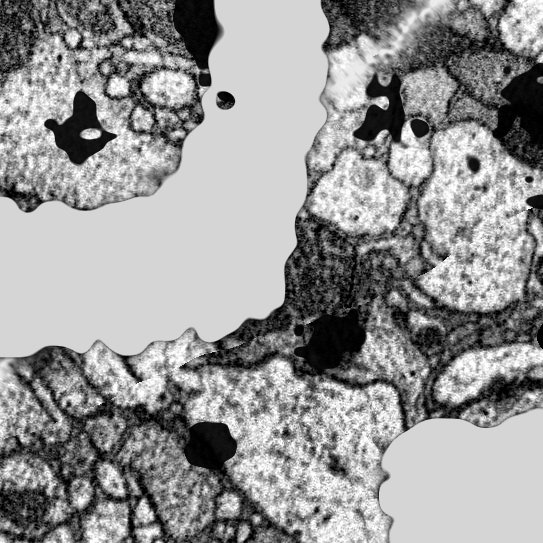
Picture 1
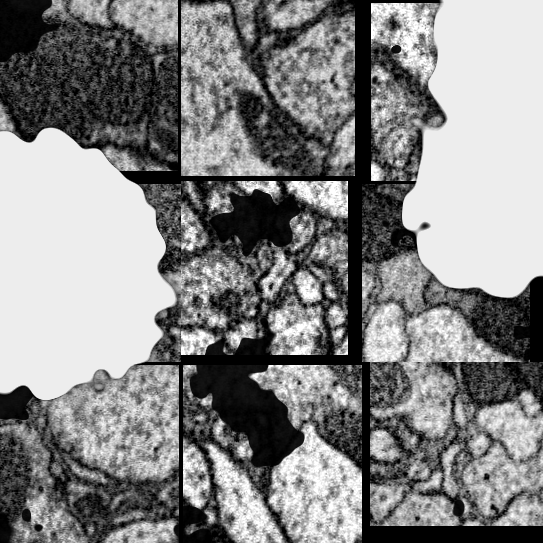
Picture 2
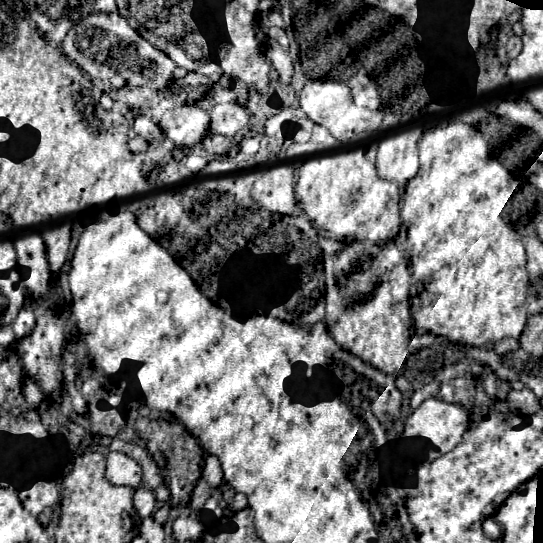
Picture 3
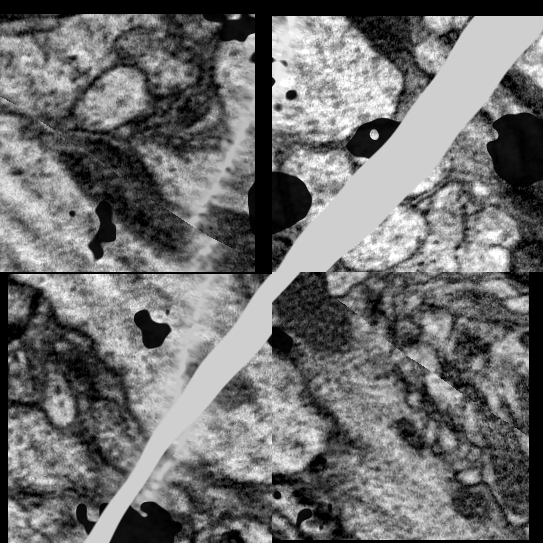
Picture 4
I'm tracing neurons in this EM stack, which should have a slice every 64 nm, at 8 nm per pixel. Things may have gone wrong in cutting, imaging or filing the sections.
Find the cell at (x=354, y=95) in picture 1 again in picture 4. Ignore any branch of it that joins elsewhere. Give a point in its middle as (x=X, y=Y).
(x=486, y=270)

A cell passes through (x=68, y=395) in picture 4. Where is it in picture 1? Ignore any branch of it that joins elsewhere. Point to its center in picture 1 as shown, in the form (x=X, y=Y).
(x=108, y=475)

